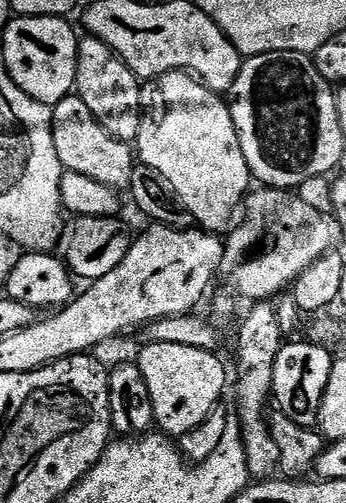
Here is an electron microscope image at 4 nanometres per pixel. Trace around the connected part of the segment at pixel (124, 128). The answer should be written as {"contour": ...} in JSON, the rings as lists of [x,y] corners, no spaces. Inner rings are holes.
{"contour":[[[87,34],[79,41],[77,74],[74,91],[89,106],[93,118],[113,134],[113,138],[135,142],[139,139],[139,121],[141,119],[141,81],[125,66],[113,49],[96,36]]]}

